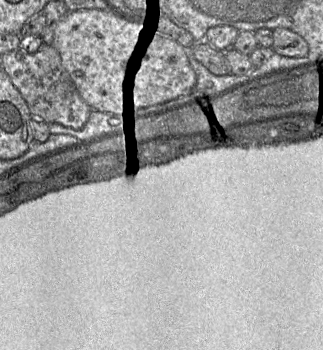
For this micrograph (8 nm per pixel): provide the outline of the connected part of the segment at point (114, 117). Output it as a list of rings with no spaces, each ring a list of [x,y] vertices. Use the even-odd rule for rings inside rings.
[[[91,110],[87,122],[80,129],[47,123],[51,134],[67,134],[84,141],[109,131],[118,130],[139,116],[139,111],[98,111]]]

